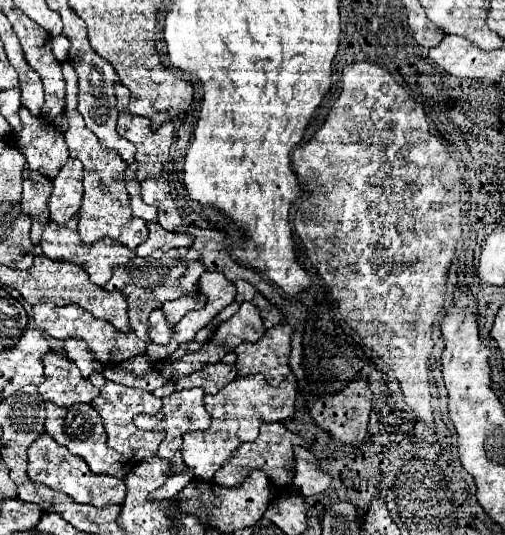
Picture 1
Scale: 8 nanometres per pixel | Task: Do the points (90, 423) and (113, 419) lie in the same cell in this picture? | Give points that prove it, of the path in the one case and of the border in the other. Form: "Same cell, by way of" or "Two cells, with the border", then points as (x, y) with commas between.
Two cells, with the border (92, 404), (92, 407), (100, 414), (103, 421), (104, 429), (107, 433), (107, 444), (135, 464)

